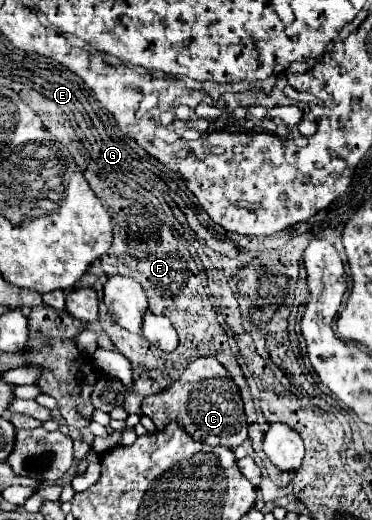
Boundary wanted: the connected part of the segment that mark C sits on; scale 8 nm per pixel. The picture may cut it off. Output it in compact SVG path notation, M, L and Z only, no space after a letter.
M201 356L189 362L177 382L143 400L141 412L155 422L157 430L163 430L171 420L177 420L195 440L209 446L237 448L247 440L247 418L239 386L233 382L225 366L213 356Z

